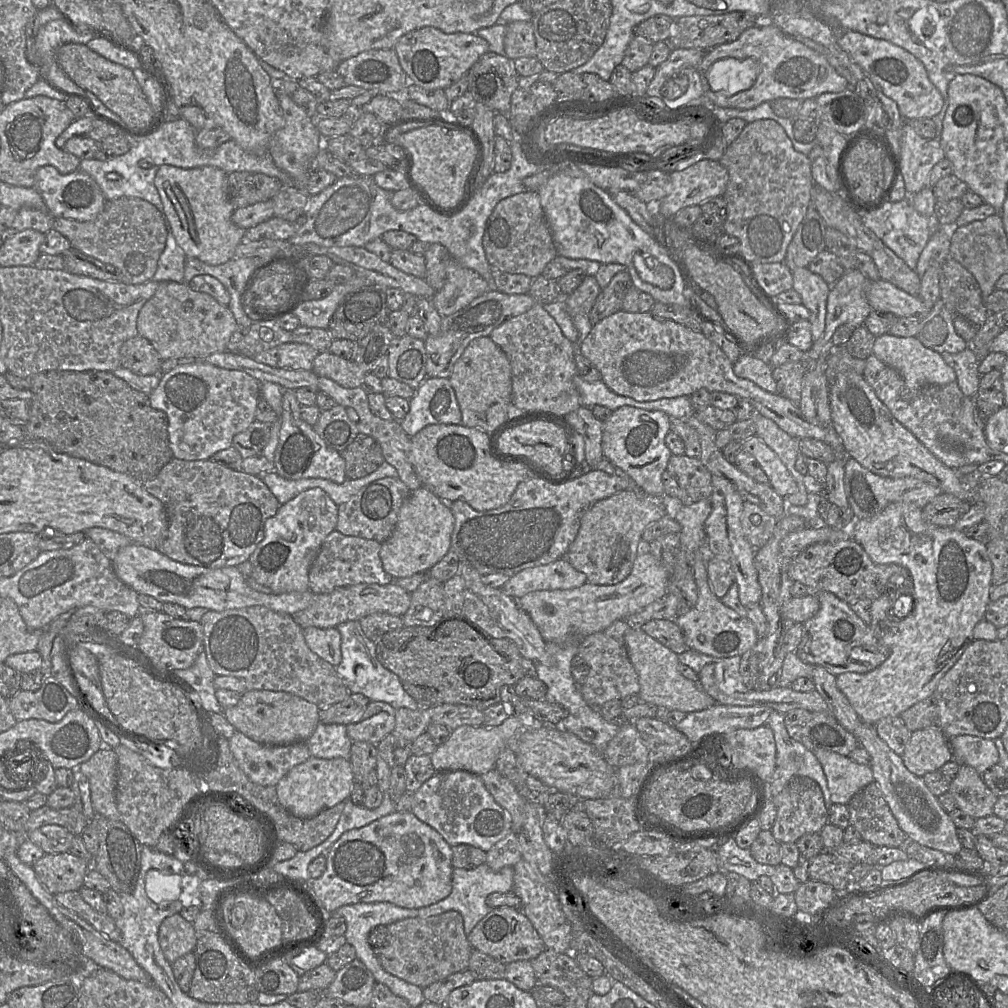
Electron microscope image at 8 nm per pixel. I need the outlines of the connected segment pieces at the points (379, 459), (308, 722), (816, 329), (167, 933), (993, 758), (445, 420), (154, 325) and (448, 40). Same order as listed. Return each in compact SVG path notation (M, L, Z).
M361 433L338 453L345 462L345 475L348 480L360 479L373 473L385 461L379 443Z
M249 690L238 703L223 710L227 721L248 738L271 746L306 742L319 723L320 708L294 694L284 691Z
M807 267L797 268L792 272L793 289L800 295L802 304L809 311L813 344L818 341L825 330L827 300L831 286L823 278L812 273Z
M179 913L165 918L158 930L160 948L169 963L194 951L197 937L193 923L188 922Z
M958 735L949 739L953 759L968 765L979 774L998 763L998 750L992 739Z
M427 377L409 400L410 409L400 421L409 437L428 425L462 424L462 414L449 378Z
M159 282L155 294L142 306L137 318L138 335L151 342L160 358L205 358L227 350L227 343L238 324L228 306L220 304L211 295L195 291L186 283Z
M423 27L402 36L393 47L410 83L425 90L446 89L464 75L478 59L489 52L489 43L476 33L446 34L434 27Z

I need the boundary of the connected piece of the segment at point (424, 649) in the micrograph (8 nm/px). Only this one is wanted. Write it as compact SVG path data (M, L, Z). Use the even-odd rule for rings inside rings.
M463 617L443 619L434 626L403 627L388 632L375 642L377 660L396 674L405 691L422 707L463 704L481 711L500 703L503 685L514 685L524 674L516 645L506 638L493 638L474 627Z

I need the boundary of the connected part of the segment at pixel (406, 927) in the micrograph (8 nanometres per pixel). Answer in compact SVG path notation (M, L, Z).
M450 910L426 918L405 918L389 924L385 943L374 947L380 965L388 973L425 988L449 975L468 969L473 950L464 932L462 915Z

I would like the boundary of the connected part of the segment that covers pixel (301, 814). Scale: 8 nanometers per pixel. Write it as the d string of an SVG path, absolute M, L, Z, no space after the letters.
M310 757L284 775L275 789L281 805L293 816L305 819L314 817L322 810L331 808L345 799L350 799L353 784L354 774L349 760Z

